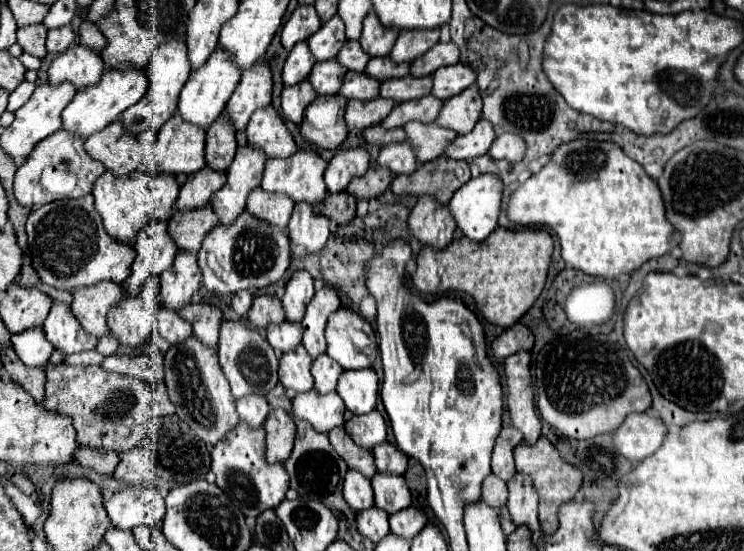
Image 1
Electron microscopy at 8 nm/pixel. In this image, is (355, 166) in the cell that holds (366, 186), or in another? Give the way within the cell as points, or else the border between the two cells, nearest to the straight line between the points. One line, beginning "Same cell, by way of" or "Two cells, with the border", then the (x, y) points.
Two cells, with the border (346, 191), (347, 187), (354, 180), (358, 180), (359, 177), (364, 177), (365, 173), (367, 173), (367, 171), (372, 166)

